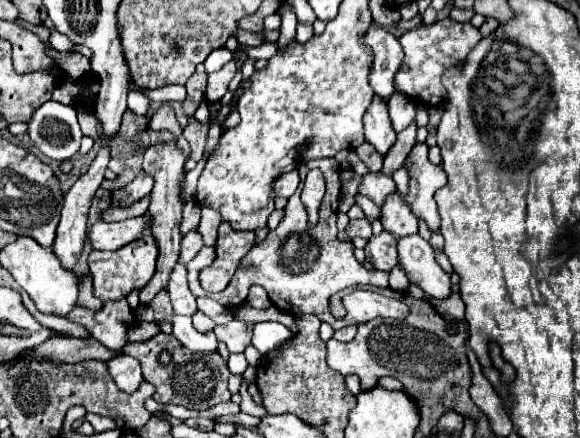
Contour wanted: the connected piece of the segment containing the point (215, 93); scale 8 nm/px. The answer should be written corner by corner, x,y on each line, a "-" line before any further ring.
229,61
227,65
221,67
221,71
211,73
207,79
207,89
205,89
205,101
207,103
217,103
221,101
221,97
227,93
227,85
231,83
231,79
237,73
237,63

